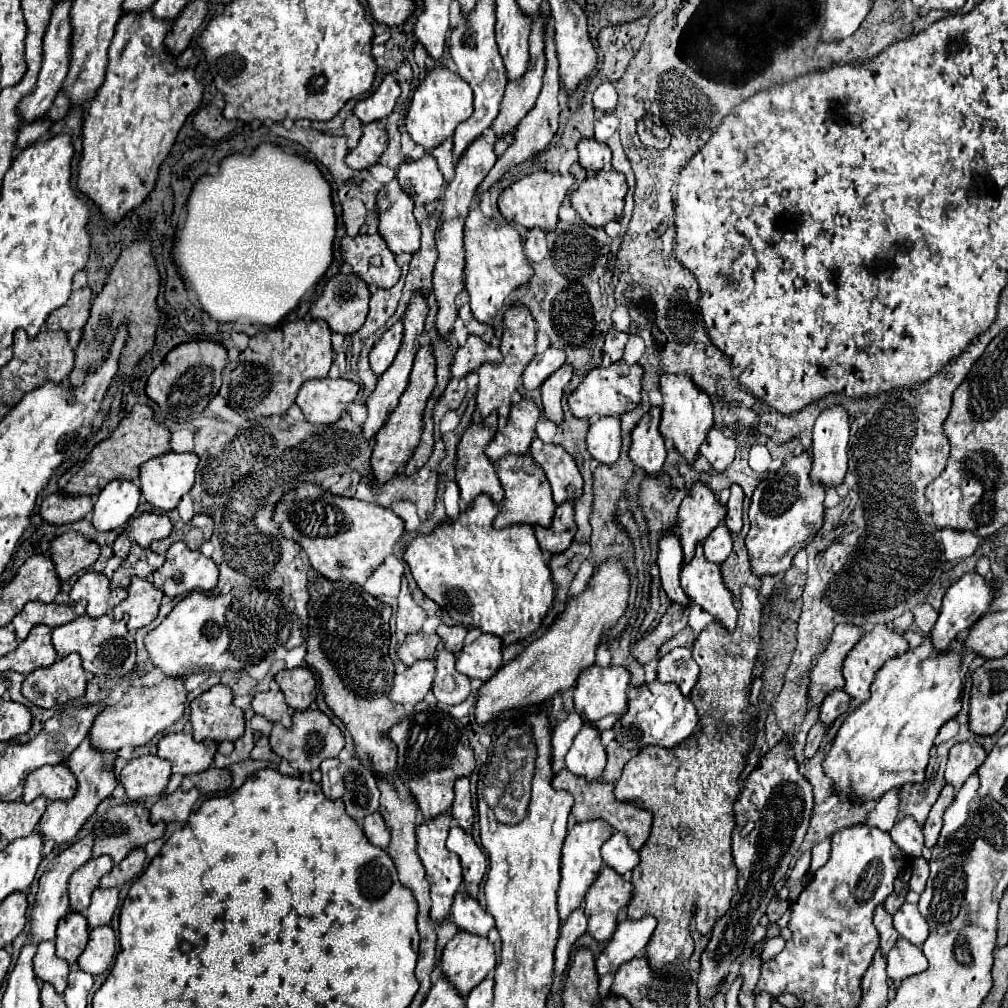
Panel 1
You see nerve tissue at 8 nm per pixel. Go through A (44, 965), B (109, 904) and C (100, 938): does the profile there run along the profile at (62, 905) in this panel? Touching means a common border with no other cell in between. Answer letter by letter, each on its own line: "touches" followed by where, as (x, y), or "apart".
A: touches (46, 940)
B: apart
C: apart

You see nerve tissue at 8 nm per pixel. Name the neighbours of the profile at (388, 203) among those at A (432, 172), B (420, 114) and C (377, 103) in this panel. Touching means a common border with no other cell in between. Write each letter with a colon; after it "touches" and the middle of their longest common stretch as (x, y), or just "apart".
A: touches (404, 191)
B: apart
C: apart

